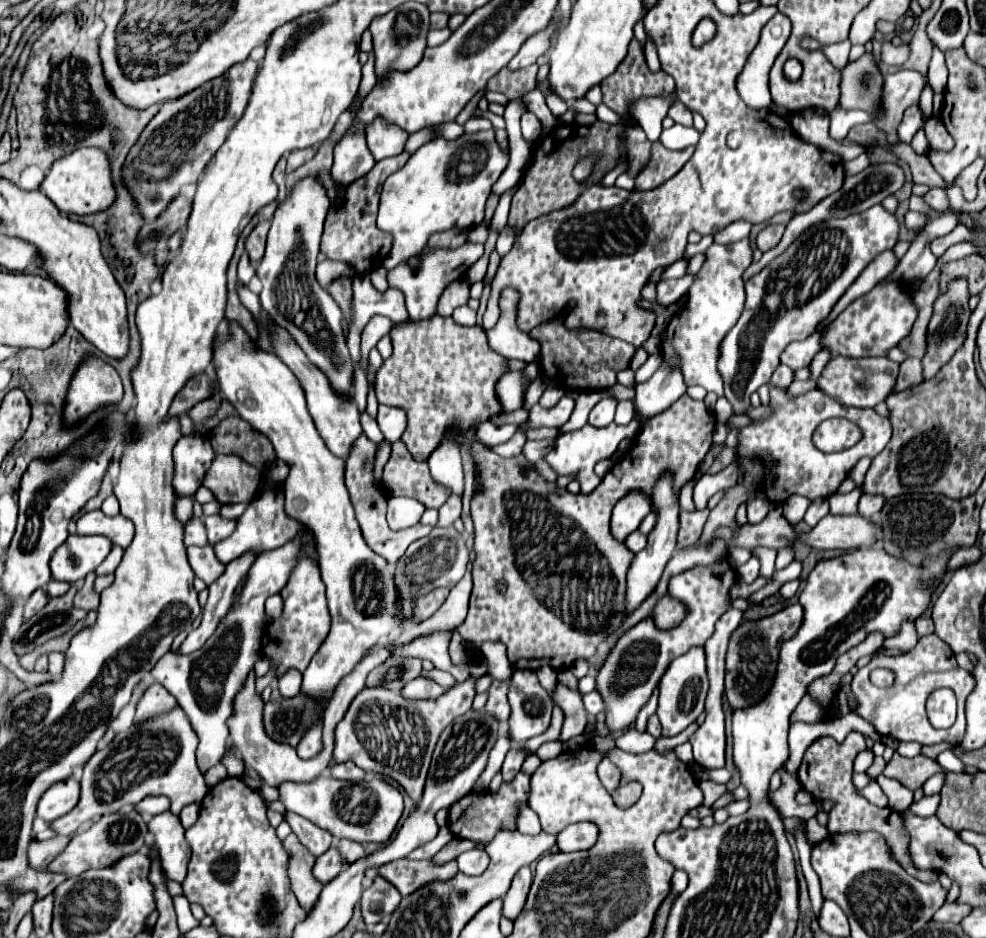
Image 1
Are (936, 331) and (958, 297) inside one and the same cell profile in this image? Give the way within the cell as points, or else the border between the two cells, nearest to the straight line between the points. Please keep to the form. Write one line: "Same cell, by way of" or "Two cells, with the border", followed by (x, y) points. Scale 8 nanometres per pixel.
Same cell, by way of (951, 316)

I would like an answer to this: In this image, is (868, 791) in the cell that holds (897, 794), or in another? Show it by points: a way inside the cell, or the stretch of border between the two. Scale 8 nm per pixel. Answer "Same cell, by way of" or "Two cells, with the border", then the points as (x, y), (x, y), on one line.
Two cells, with the border (876, 780), (878, 782), (878, 785), (881, 786), (881, 788), (883, 789), (883, 792), (885, 792), (886, 797), (889, 799), (888, 809)

